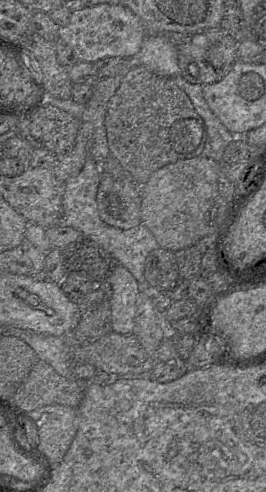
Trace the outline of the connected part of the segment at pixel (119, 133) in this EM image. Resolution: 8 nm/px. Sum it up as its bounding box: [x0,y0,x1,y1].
[104,65,206,187]

